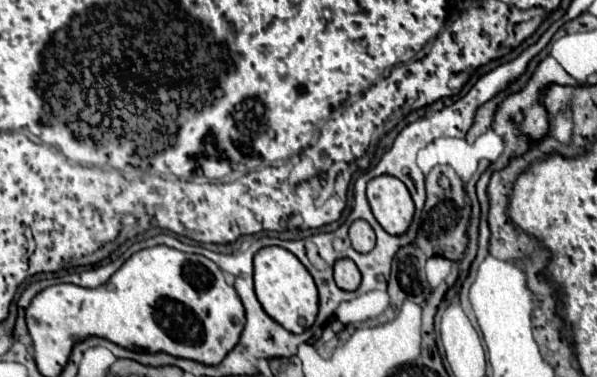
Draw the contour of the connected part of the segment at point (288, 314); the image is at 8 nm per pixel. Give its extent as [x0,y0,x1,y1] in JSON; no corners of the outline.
[255,247,319,335]

